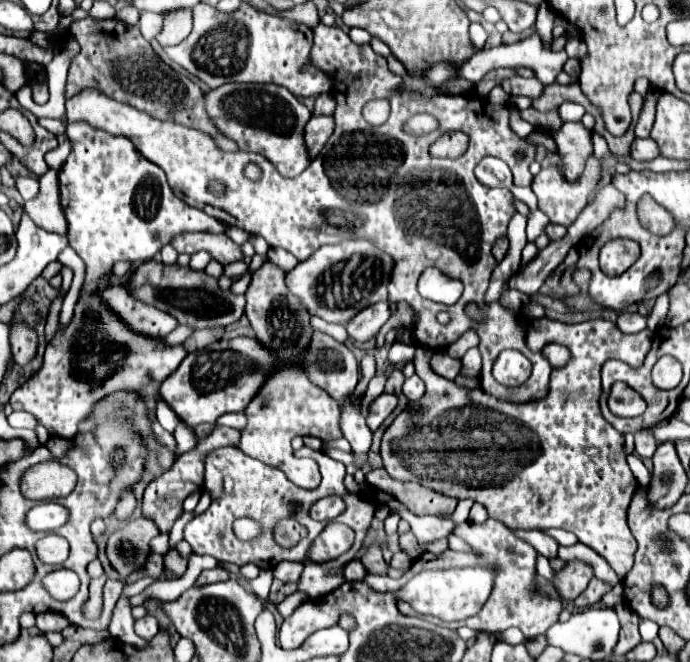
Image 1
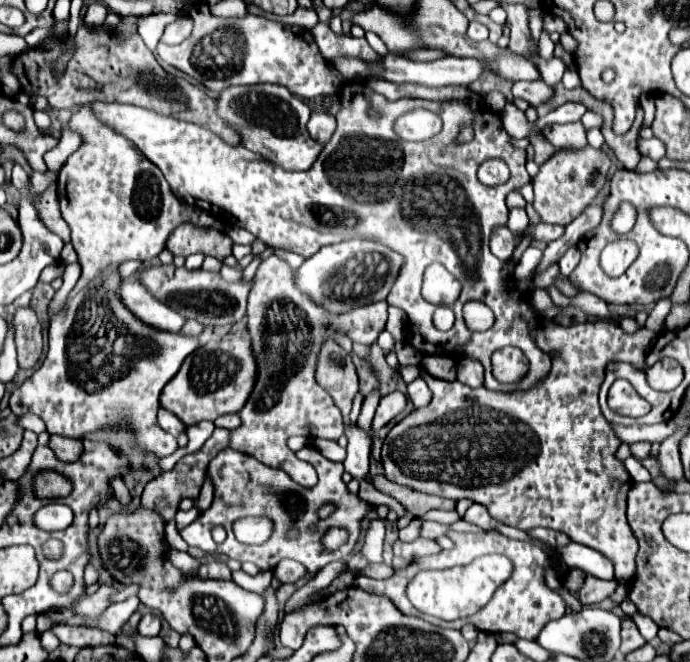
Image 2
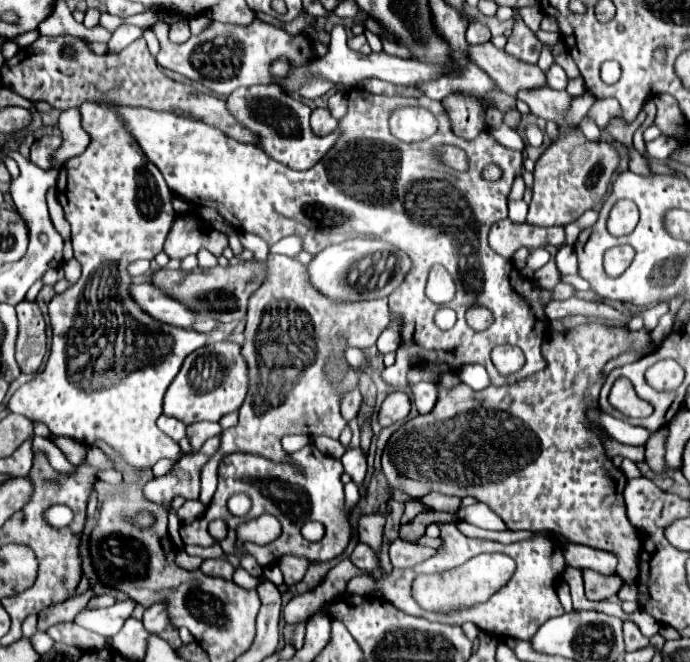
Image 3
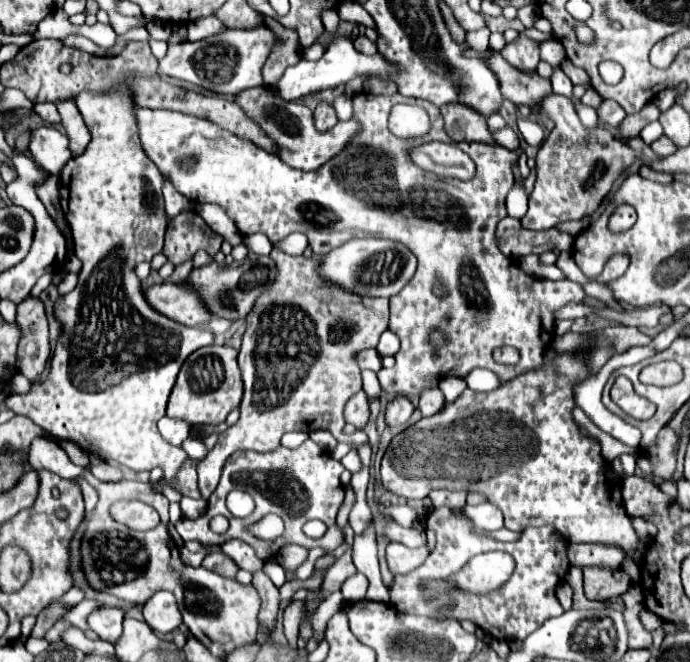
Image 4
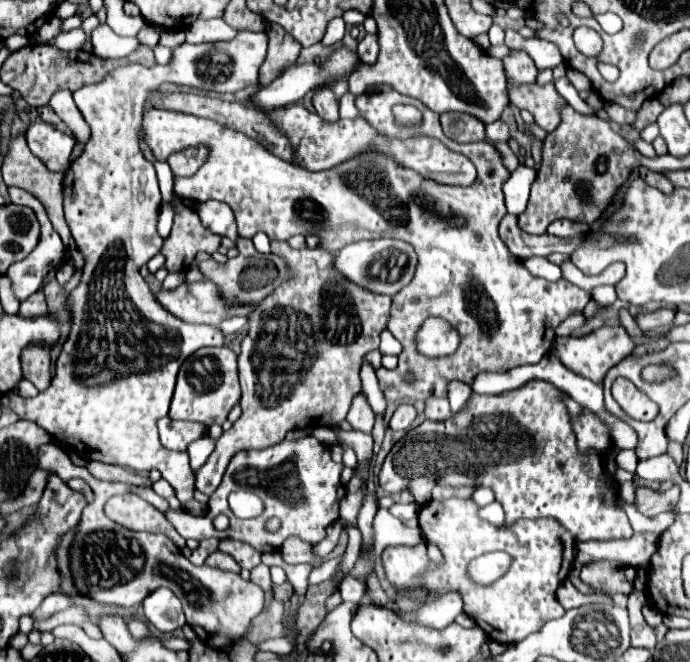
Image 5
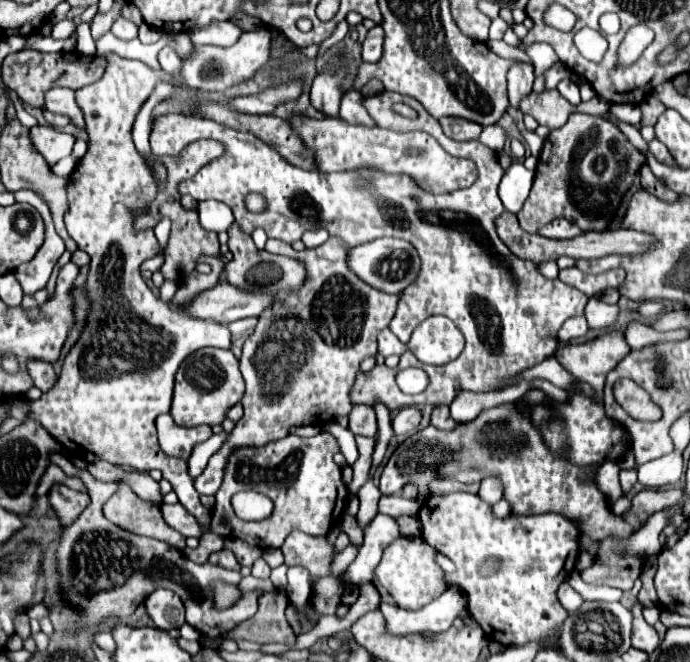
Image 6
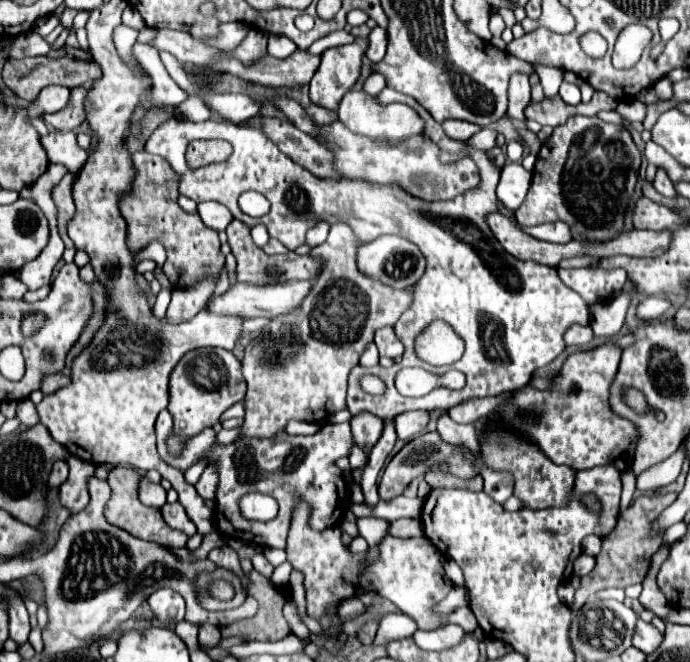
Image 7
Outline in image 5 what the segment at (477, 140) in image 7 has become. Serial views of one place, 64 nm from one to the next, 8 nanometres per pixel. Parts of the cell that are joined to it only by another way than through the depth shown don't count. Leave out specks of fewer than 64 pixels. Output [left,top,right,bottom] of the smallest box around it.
[486,120,510,142]

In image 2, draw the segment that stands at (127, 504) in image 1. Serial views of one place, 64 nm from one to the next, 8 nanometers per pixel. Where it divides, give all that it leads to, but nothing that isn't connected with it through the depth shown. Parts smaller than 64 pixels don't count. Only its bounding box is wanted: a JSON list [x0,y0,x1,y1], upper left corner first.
[114,480,132,506]

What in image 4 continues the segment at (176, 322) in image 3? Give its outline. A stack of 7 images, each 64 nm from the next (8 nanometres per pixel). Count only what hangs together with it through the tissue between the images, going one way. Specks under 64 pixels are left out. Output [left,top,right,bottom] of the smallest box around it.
[144,282,212,326]

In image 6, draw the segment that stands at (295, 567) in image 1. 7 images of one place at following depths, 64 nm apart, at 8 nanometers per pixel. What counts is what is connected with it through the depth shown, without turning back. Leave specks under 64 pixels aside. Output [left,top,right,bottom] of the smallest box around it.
[280,532,334,584]

